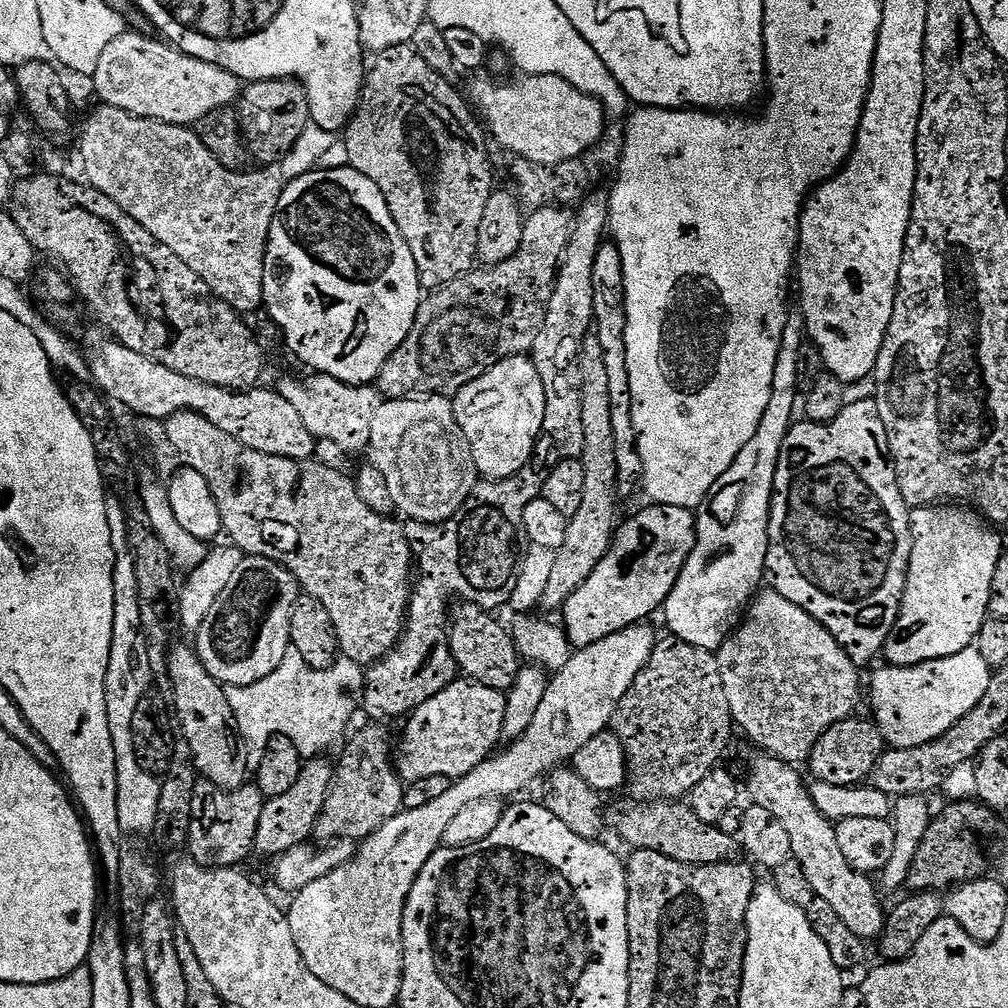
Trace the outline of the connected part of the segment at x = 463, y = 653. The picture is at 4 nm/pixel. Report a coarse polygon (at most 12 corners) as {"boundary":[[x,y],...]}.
{"boundary":[[471,602],[451,609],[457,669],[507,692],[522,667],[513,633]]}

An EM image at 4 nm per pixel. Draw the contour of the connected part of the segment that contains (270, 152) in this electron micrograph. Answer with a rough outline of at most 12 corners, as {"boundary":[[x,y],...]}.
{"boundary":[[295,78],[241,91],[240,126],[260,166],[276,166],[312,118]]}

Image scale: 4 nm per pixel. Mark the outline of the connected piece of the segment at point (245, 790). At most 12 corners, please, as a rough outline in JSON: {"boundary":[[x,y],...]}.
{"boundary":[[252,782],[193,792],[187,855],[203,868],[253,855],[265,799]]}

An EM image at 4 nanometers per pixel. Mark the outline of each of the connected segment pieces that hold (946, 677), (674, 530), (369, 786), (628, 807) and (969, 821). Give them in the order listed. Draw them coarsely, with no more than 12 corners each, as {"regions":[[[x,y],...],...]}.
{"regions":[[[974,646],[872,676],[893,748],[966,718],[994,671]],[[689,509],[617,527],[564,603],[585,648],[663,609],[694,550]],[[383,723],[347,737],[317,841],[362,842],[404,808]],[[631,802],[607,813],[629,849],[683,864],[738,852],[723,827],[688,802]],[[960,798],[939,809],[907,887],[943,893],[989,871],[980,836],[1001,817]]]}

